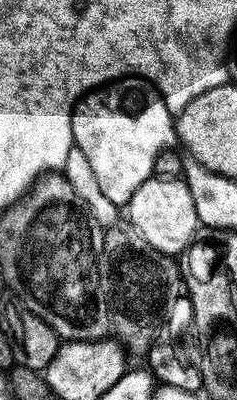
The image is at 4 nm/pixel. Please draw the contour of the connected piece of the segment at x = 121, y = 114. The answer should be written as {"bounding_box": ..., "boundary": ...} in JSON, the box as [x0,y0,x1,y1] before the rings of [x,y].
{"bounding_box":[71,89,177,208],"boundary":[[[146,89],[140,92],[136,102],[133,97],[127,97],[123,102],[124,108],[116,110],[113,106],[102,104],[97,94],[91,94],[76,102],[75,109],[71,112],[71,140],[74,149],[85,152],[85,157],[93,167],[93,173],[97,175],[97,184],[101,184],[101,192],[105,192],[105,197],[113,200],[113,204],[120,208],[126,207],[133,192],[137,192],[137,188],[141,188],[141,184],[145,184],[145,180],[152,177],[160,152],[174,147],[177,142],[175,118],[169,108],[165,108],[165,100],[158,90]]]}

